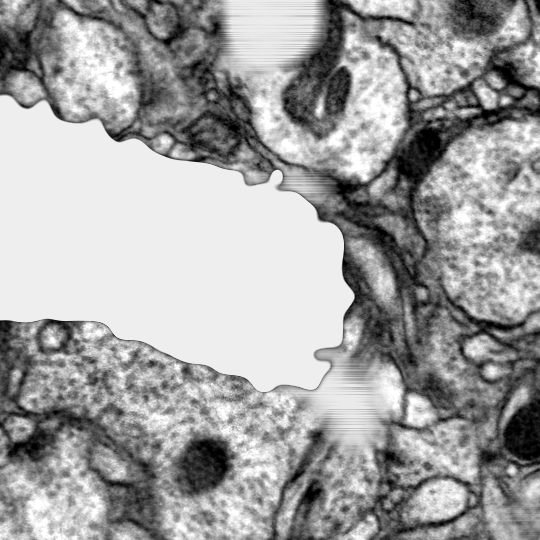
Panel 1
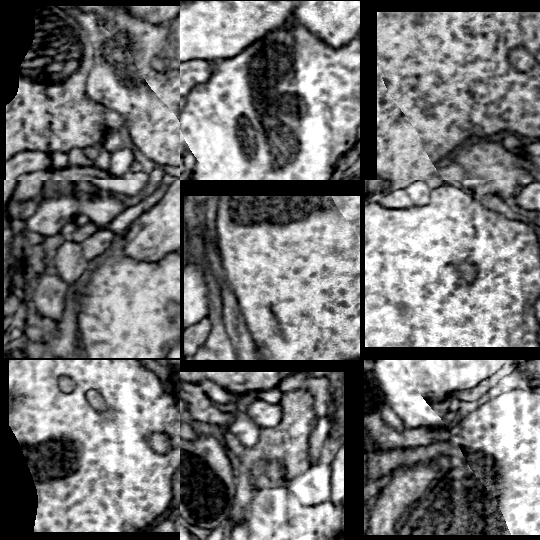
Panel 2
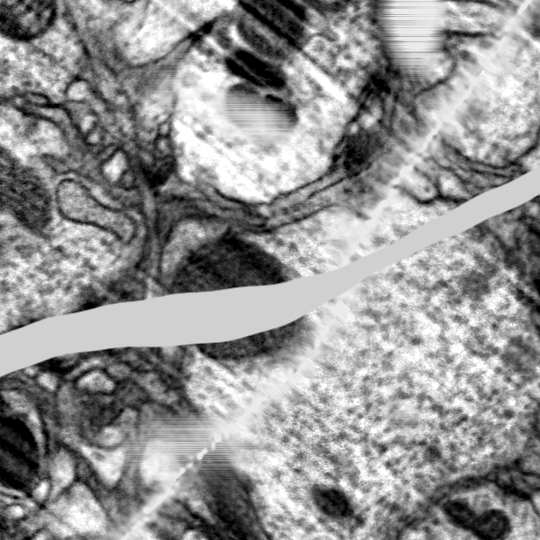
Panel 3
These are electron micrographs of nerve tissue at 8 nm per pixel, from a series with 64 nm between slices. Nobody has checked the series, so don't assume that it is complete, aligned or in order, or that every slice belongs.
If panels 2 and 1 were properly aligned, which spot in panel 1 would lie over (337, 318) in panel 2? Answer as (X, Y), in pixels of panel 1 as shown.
(238, 401)

